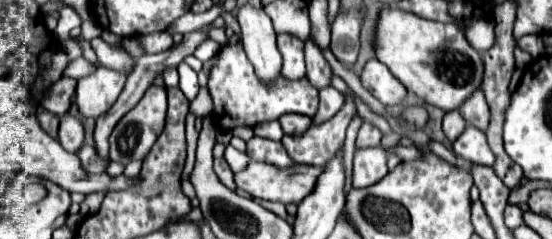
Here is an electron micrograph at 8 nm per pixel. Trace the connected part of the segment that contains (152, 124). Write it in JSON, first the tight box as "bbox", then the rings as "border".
{"bbox":[110,84,166,166],"border":[[[152,84],[142,96],[142,100],[126,116],[122,116],[122,120],[116,124],[110,136],[110,160],[126,166],[130,160],[144,158],[154,146],[158,134],[162,132],[164,120],[166,120],[166,88]]]}

